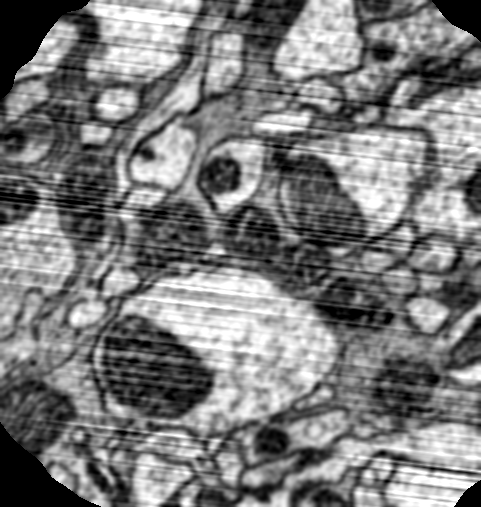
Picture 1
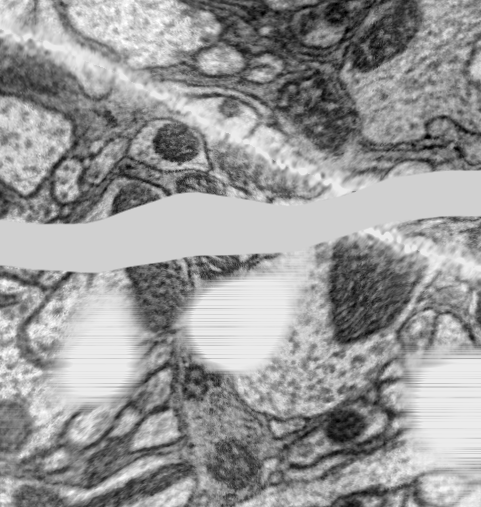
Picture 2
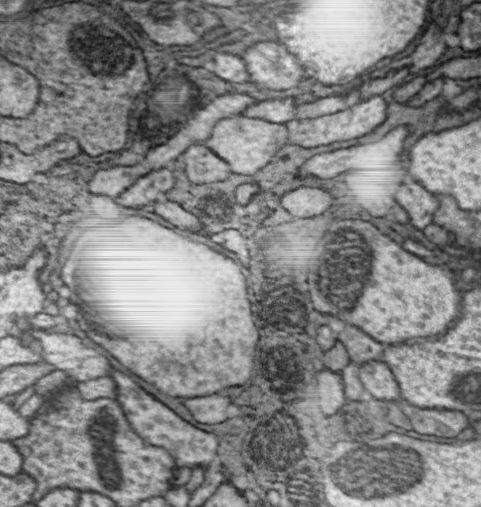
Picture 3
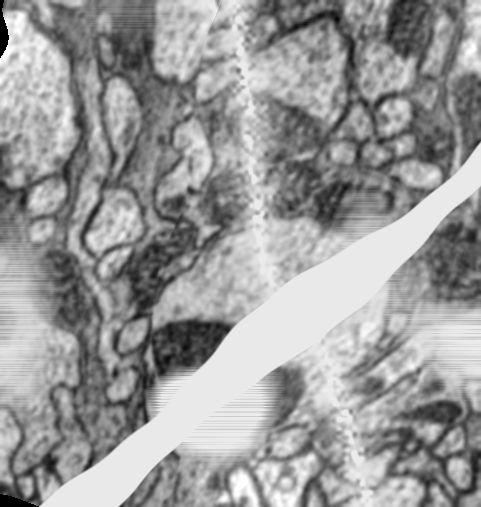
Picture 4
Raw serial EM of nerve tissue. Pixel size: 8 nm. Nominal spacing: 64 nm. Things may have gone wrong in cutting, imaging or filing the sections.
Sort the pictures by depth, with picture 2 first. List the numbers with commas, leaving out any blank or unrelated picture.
2, 1, 4, 3

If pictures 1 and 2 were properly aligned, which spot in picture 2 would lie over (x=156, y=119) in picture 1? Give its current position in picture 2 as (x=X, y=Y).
(x=199, y=91)

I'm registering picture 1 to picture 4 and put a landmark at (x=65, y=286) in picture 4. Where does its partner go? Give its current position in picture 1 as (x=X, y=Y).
(x=92, y=202)

